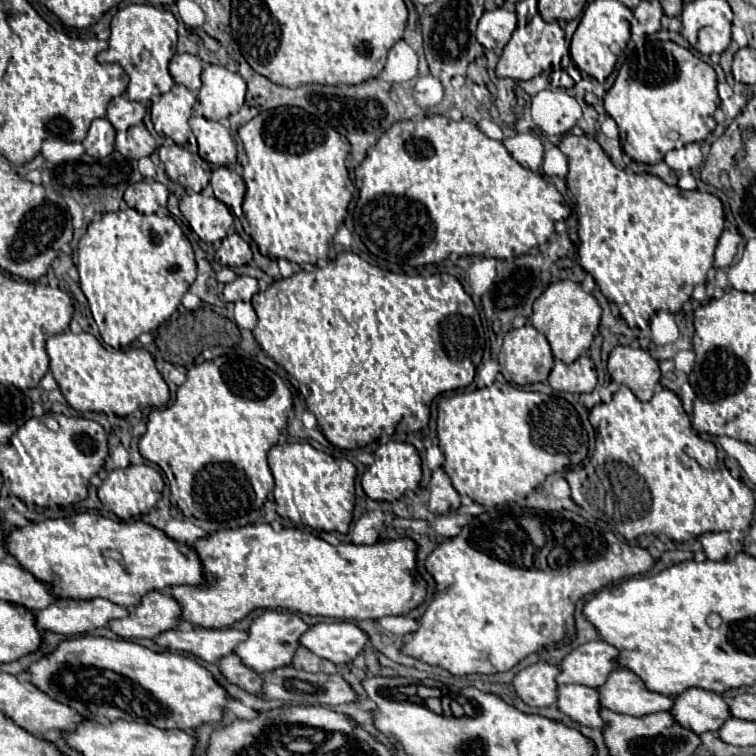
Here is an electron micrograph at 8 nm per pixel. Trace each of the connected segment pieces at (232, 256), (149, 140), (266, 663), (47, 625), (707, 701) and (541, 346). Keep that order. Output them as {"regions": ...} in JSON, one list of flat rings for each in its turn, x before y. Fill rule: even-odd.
{"regions":[[[228,235,222,239,220,247,215,253,215,260,226,267,240,267,252,261,252,252,259,252,254,241,248,245,240,235],[250,248,252,251,250,251]],[[136,125,134,129,128,131,120,131,116,134,116,149,130,159,140,159,140,157,148,157,152,155,152,151,156,149,156,141,154,137,148,133,146,125]],[[264,611,256,619,252,619,250,627,246,629,248,637,242,643,238,643,234,653,240,657,240,661,248,669,252,669,256,673,268,673,270,669,284,667,286,661,290,661,290,657,294,657,294,649,300,647,298,637,306,629,308,629,308,625,294,613,288,613,288,611]],[[56,599,42,611,34,613,36,627,40,631,60,633,60,635,82,635,90,629,104,627,108,621,126,617,126,609,114,605,106,599,92,601,74,601,74,599]],[[686,689,672,695,670,715,678,725,694,733,718,731,718,725,730,719,726,701,720,695,704,689]],[[532,325,510,329,504,337,498,359,502,365,502,375,514,385,544,383,554,363,546,337]]]}

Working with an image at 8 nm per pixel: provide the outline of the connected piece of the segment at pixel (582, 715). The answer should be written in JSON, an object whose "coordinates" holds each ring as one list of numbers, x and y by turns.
{"coordinates":[[558,685,556,707,572,721,602,729,602,719,598,717,598,691,584,685]]}

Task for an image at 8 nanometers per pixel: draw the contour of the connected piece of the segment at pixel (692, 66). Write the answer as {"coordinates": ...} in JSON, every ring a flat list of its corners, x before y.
{"coordinates":[[644,35,642,39,632,39,624,51,624,63,620,65,618,77,610,91,604,95,604,105,608,115,618,123,620,143,628,157,638,163,658,163,670,149,680,148,688,143,702,143,714,131,714,111,720,105,716,91,716,71,692,55,688,49,672,43,660,41,656,35]]}

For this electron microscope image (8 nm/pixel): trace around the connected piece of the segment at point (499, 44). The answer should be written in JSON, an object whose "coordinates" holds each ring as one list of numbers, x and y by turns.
{"coordinates":[[496,7,492,11,484,11,482,19,478,21,476,39,480,45,500,55,506,41,510,41,514,29,516,29,516,13,504,7]]}

